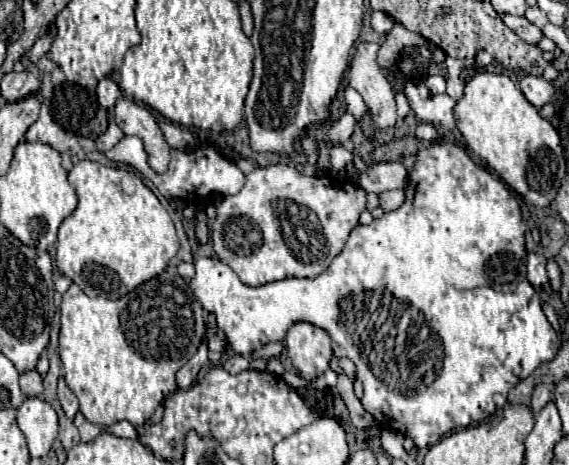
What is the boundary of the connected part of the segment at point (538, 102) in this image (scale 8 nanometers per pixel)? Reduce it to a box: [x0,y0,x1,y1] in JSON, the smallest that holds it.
[519,75,553,109]

